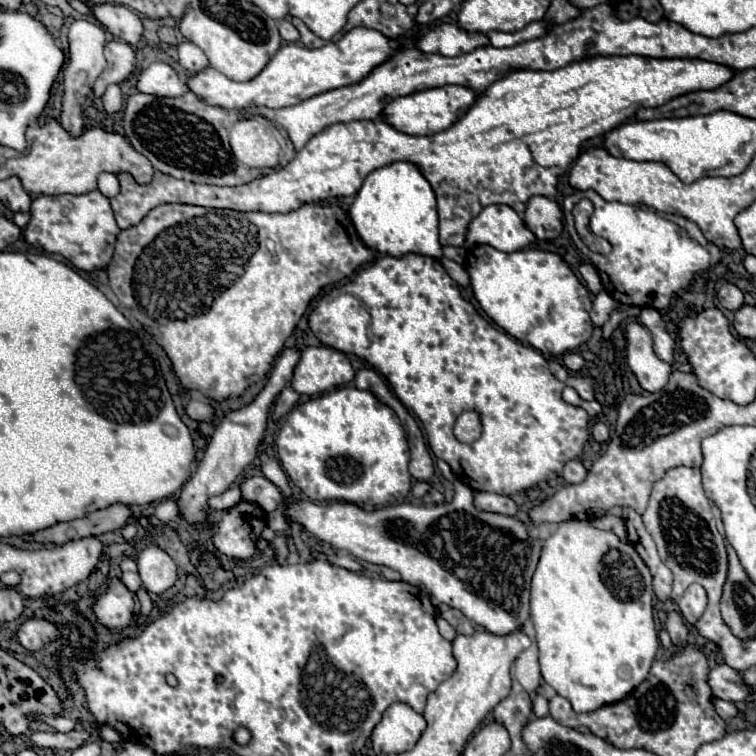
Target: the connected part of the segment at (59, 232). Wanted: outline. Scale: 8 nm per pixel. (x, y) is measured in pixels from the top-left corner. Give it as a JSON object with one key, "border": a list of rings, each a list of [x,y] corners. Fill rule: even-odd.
{"border":[[[99,190],[83,196],[37,196],[31,204],[31,220],[23,228],[23,240],[49,254],[61,254],[77,270],[97,272],[105,270],[113,256],[113,244],[119,234],[119,226],[113,218],[109,198]]]}

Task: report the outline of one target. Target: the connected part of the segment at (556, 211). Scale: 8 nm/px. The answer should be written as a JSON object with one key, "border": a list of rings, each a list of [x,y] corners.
{"border":[[[533,196],[527,202],[525,210],[525,226],[539,238],[539,240],[553,240],[563,230],[563,212],[557,202],[545,196]]]}

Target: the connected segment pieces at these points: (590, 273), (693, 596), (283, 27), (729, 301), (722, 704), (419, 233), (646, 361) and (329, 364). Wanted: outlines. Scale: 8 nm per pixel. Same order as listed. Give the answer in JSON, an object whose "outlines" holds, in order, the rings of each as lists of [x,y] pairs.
{"outlines":[[[[583,264],[579,270],[581,270],[581,276],[583,276],[587,288],[589,288],[593,294],[597,294],[599,288],[603,288],[603,286],[599,286],[599,276],[597,276],[595,268],[593,268],[591,264]]],[[[691,584],[683,598],[679,600],[679,610],[681,610],[681,616],[689,622],[689,624],[697,624],[697,620],[701,618],[701,614],[705,612],[705,606],[707,606],[707,592],[703,586],[699,584]]],[[[281,20],[279,22],[279,34],[281,34],[281,38],[285,42],[299,42],[299,32],[289,20]]],[[[723,284],[719,288],[719,292],[717,292],[717,300],[721,302],[723,308],[735,312],[735,310],[739,310],[743,306],[743,292],[733,284]]],[[[715,698],[715,700],[713,700],[713,708],[715,708],[715,712],[717,712],[721,718],[731,718],[731,716],[735,716],[735,714],[737,714],[735,704],[725,702],[725,700],[719,700],[719,698]]],[[[393,162],[367,174],[347,214],[353,220],[357,234],[371,250],[379,250],[389,256],[403,256],[407,252],[431,258],[443,256],[433,188],[411,162]]],[[[627,326],[627,362],[631,366],[631,370],[635,372],[639,384],[647,390],[647,392],[659,392],[667,380],[669,380],[669,374],[671,374],[671,366],[667,362],[661,362],[655,352],[653,352],[653,338],[651,338],[651,332],[645,328],[645,326]]],[[[307,346],[301,350],[301,358],[293,370],[291,388],[299,394],[313,396],[349,384],[353,374],[355,370],[343,352],[329,346]]]]}

